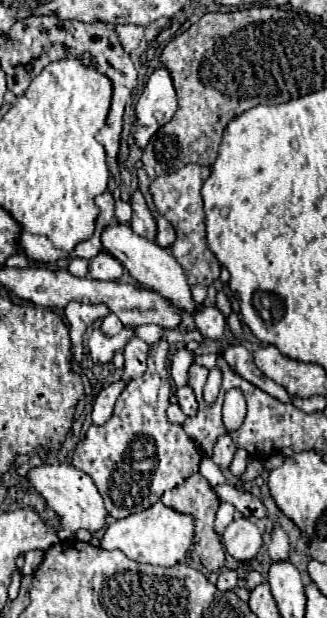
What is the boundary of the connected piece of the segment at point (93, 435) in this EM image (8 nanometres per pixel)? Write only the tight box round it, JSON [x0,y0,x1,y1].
[72,339,202,519]

